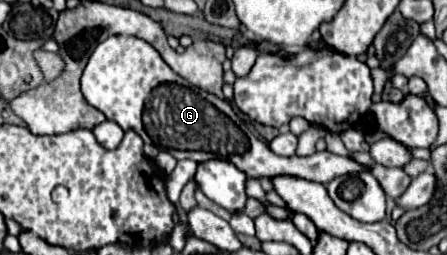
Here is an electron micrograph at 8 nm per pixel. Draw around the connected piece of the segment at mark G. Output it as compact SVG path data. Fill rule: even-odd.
M110 36L90 54L80 86L88 104L98 108L108 120L114 120L122 130L134 130L146 144L154 144L162 150L212 152L214 158L232 162L250 178L296 176L326 184L344 174L370 170L352 158L328 150L306 158L276 156L268 144L256 136L250 124L232 118L228 112L232 106L226 100L218 100L214 94L190 86L172 72L174 70L148 42L136 36Z

